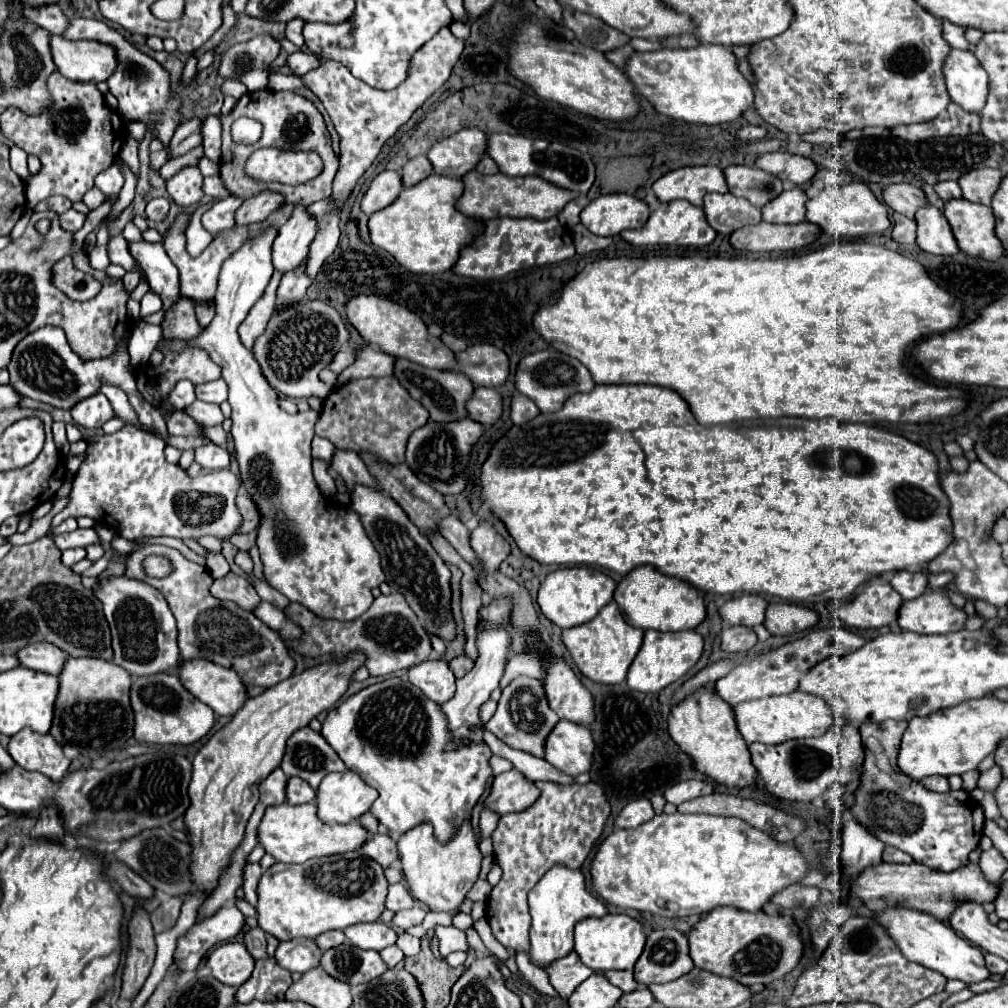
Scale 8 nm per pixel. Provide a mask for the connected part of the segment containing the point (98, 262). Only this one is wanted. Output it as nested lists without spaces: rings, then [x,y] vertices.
[[[105,246],[93,248],[93,250],[89,252],[89,262],[91,262],[91,266],[95,266],[95,270],[105,270],[105,268],[109,266],[109,260],[107,260]]]

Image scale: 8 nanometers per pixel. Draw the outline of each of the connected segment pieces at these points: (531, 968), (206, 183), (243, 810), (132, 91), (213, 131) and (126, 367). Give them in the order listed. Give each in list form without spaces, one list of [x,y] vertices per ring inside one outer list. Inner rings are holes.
[[[517,953],[515,960],[519,971],[538,991],[549,996],[559,997],[556,990],[551,986],[547,973],[541,968],[531,964],[528,955]]]
[[[207,176],[203,180],[203,192],[211,198],[227,198],[227,190],[221,186],[221,178],[219,176]]]
[[[353,652],[343,664],[319,664],[267,688],[263,694],[249,698],[233,720],[215,732],[197,752],[189,784],[191,804],[185,812],[193,890],[203,890],[209,896],[219,886],[219,878],[231,864],[231,856],[239,848],[247,820],[259,800],[257,784],[281,764],[285,744],[293,732],[305,728],[317,714],[335,706],[335,702],[345,694],[351,674],[363,662],[365,656],[361,652]]]
[[[75,18],[75,20],[69,22],[67,30],[63,32],[63,38],[67,38],[67,40],[97,40],[97,42],[105,42],[105,44],[115,46],[115,50],[117,50],[117,70],[107,80],[109,92],[119,100],[119,112],[121,112],[123,118],[141,120],[149,128],[155,128],[157,138],[165,144],[165,148],[161,152],[151,154],[151,166],[153,166],[153,170],[159,170],[167,162],[167,144],[171,140],[171,132],[175,132],[175,128],[179,124],[177,102],[173,100],[171,90],[169,90],[171,86],[169,86],[167,70],[159,62],[149,58],[147,54],[139,52],[133,44],[129,44],[117,30],[109,28],[105,22]],[[151,112],[153,112],[153,120],[147,120]]]
[[[207,116],[201,120],[201,136],[203,136],[203,152],[213,162],[219,162],[221,152],[221,124],[217,116]]]
[[[43,326],[31,334],[27,334],[13,350],[13,358],[7,366],[9,374],[11,374],[11,386],[15,386],[23,396],[39,400],[39,402],[47,402],[55,408],[63,408],[69,410],[75,402],[83,400],[85,396],[91,396],[91,392],[99,392],[101,384],[115,384],[119,386],[127,398],[131,408],[135,410],[139,422],[143,426],[147,426],[155,436],[159,436],[163,440],[165,434],[165,418],[159,412],[159,408],[151,406],[141,392],[135,386],[135,370],[129,364],[129,336],[125,336],[125,340],[119,342],[117,352],[113,352],[109,358],[101,358],[101,360],[83,360],[79,358],[69,342],[67,336],[63,332],[63,328],[59,326]]]

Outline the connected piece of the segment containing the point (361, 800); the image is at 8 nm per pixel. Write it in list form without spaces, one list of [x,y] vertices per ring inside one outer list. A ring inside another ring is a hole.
[[[335,772],[317,788],[317,816],[331,822],[351,822],[365,814],[377,800],[375,788],[367,786],[355,772]]]

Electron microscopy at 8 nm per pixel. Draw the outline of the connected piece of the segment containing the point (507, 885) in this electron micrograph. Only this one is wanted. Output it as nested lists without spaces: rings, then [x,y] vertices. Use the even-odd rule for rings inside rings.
[[[535,782],[535,786],[541,790],[541,796],[527,810],[503,816],[491,834],[495,862],[501,866],[503,876],[487,900],[487,910],[493,916],[485,918],[493,930],[493,936],[505,948],[513,948],[515,952],[527,952],[527,932],[531,924],[529,912],[525,912],[527,892],[549,868],[557,864],[579,868],[591,852],[595,840],[601,836],[611,812],[607,798],[603,796],[603,788],[595,782]]]

